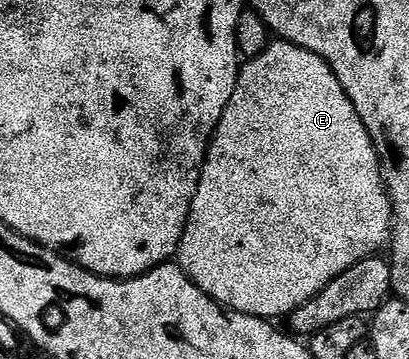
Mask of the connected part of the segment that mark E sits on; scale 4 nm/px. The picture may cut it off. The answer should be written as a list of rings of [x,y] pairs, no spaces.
[[[273,40],[268,49],[252,55],[249,62],[237,71],[235,92],[219,120],[209,142],[209,151],[201,169],[199,188],[195,192],[195,200],[191,204],[189,219],[181,237],[179,247],[179,265],[202,292],[211,296],[231,310],[238,310],[256,318],[278,320],[284,316],[292,316],[303,304],[307,304],[317,294],[334,282],[347,268],[359,264],[359,260],[372,258],[390,245],[393,229],[393,203],[385,189],[385,175],[381,173],[381,157],[377,155],[377,145],[371,140],[355,104],[347,96],[343,84],[335,76],[328,64],[315,52],[294,42]]]

